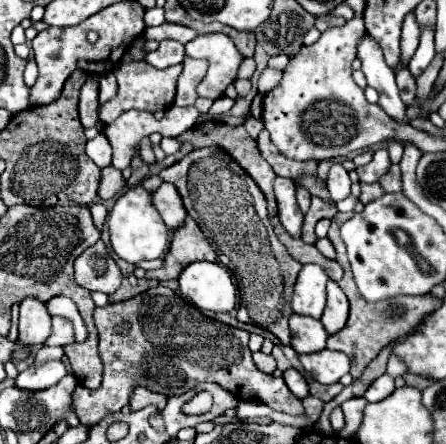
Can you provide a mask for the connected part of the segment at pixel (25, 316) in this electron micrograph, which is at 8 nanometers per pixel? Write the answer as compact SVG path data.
M25 297L21 301L21 315L19 315L19 337L17 345L33 347L45 343L51 335L51 315L47 305L37 297Z

